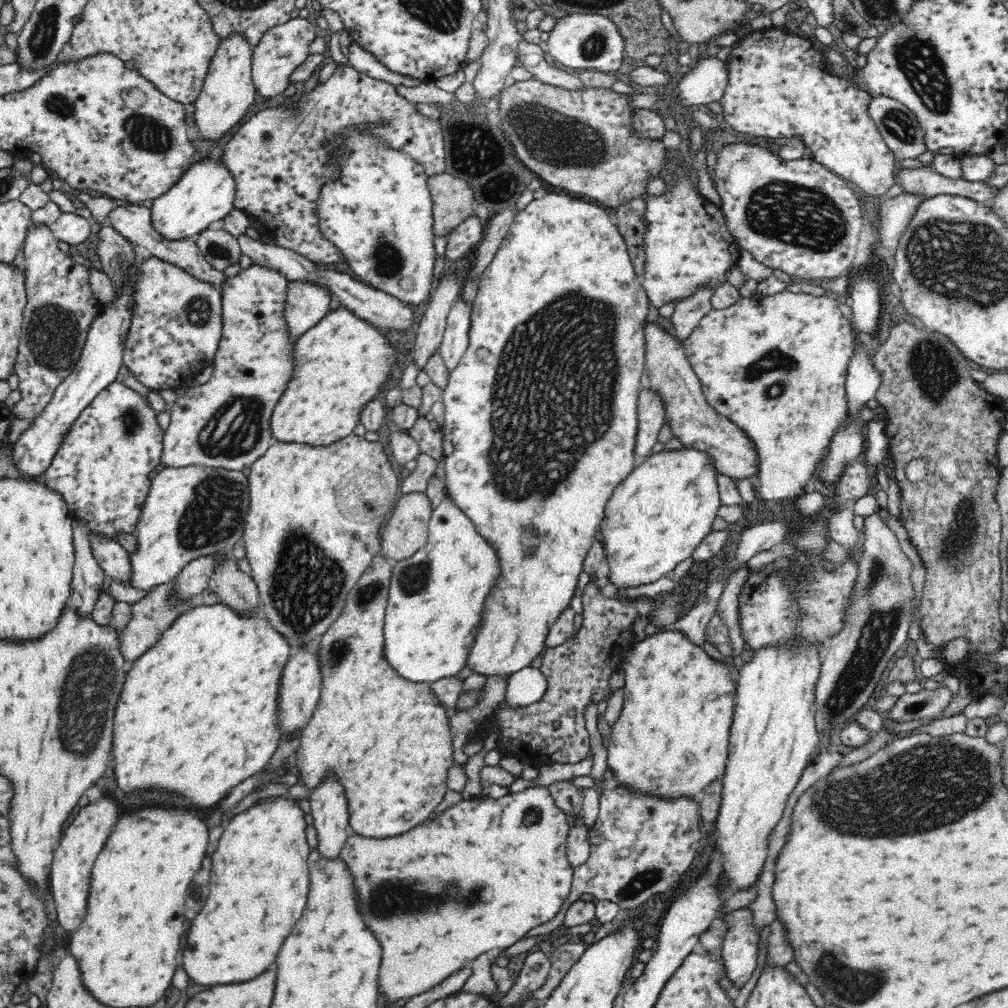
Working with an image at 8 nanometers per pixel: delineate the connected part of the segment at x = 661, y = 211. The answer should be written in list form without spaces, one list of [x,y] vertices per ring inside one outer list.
[[[685,166],[677,168],[670,181],[666,196],[651,196],[646,202],[646,232],[644,232],[644,249],[646,249],[646,272],[644,272],[643,288],[648,293],[651,306],[656,310],[669,302],[678,302],[694,293],[700,284],[711,284],[717,289],[726,282],[725,274],[739,255],[738,244],[727,229],[727,223],[719,206],[705,199],[695,188],[690,178],[690,172]]]

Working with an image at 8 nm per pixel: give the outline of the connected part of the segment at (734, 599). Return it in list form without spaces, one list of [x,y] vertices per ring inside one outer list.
[[[746,568],[738,570],[736,574],[732,574],[732,578],[726,584],[726,590],[724,590],[722,598],[720,598],[720,604],[718,604],[715,614],[720,616],[722,622],[728,626],[728,632],[730,632],[730,638],[732,638],[732,646],[734,646],[734,654],[731,656],[734,659],[739,658],[746,644],[738,616],[738,596],[748,574],[749,571]]]

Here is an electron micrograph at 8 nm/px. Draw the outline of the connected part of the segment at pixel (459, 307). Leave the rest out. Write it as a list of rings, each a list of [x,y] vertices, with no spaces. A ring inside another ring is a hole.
[[[458,298],[454,301],[447,316],[446,328],[438,353],[450,372],[458,366],[460,359],[468,350],[472,304],[473,302]]]

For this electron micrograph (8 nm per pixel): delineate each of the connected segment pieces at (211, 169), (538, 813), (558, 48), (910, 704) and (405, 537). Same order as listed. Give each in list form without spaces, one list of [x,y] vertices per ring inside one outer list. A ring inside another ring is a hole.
[[[198,160],[188,167],[172,188],[153,200],[151,210],[154,227],[172,239],[196,237],[210,223],[224,221],[235,210],[236,186],[234,174],[222,160]]]
[[[532,786],[518,793],[509,793],[499,798],[481,796],[474,802],[463,800],[454,806],[444,810],[426,823],[413,828],[412,831],[384,838],[370,838],[350,833],[344,843],[339,857],[348,864],[350,871],[354,873],[356,891],[359,892],[360,910],[364,912],[364,920],[372,924],[372,930],[376,932],[376,938],[382,942],[384,958],[379,970],[380,988],[386,998],[386,1002],[396,1002],[402,998],[410,998],[440,984],[452,973],[459,971],[464,963],[474,960],[478,955],[492,948],[507,949],[512,944],[520,941],[536,926],[546,924],[558,916],[564,902],[569,898],[573,883],[573,868],[567,861],[567,840],[571,831],[571,819],[562,812],[550,796],[547,787]]]
[[[568,14],[558,19],[556,28],[549,32],[548,53],[556,62],[568,68],[582,68],[590,71],[616,72],[624,62],[624,41],[618,29],[605,16],[589,14]]]
[[[944,685],[936,690],[922,689],[917,694],[905,693],[888,710],[888,716],[896,722],[932,720],[942,716],[944,709],[952,702],[953,696],[954,692]]]
[[[425,492],[402,494],[384,526],[380,554],[399,561],[423,548],[432,513],[432,502]]]

